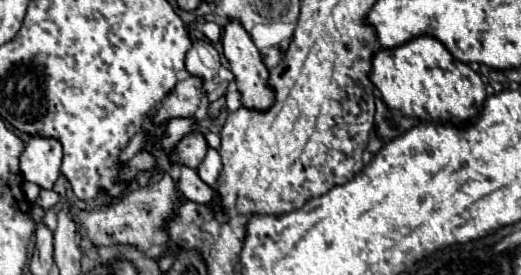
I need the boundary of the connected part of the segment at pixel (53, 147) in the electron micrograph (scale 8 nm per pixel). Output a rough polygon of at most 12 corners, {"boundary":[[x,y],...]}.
{"boundary":[[30,138],[20,156],[24,180],[50,190],[60,174],[62,146]]}

